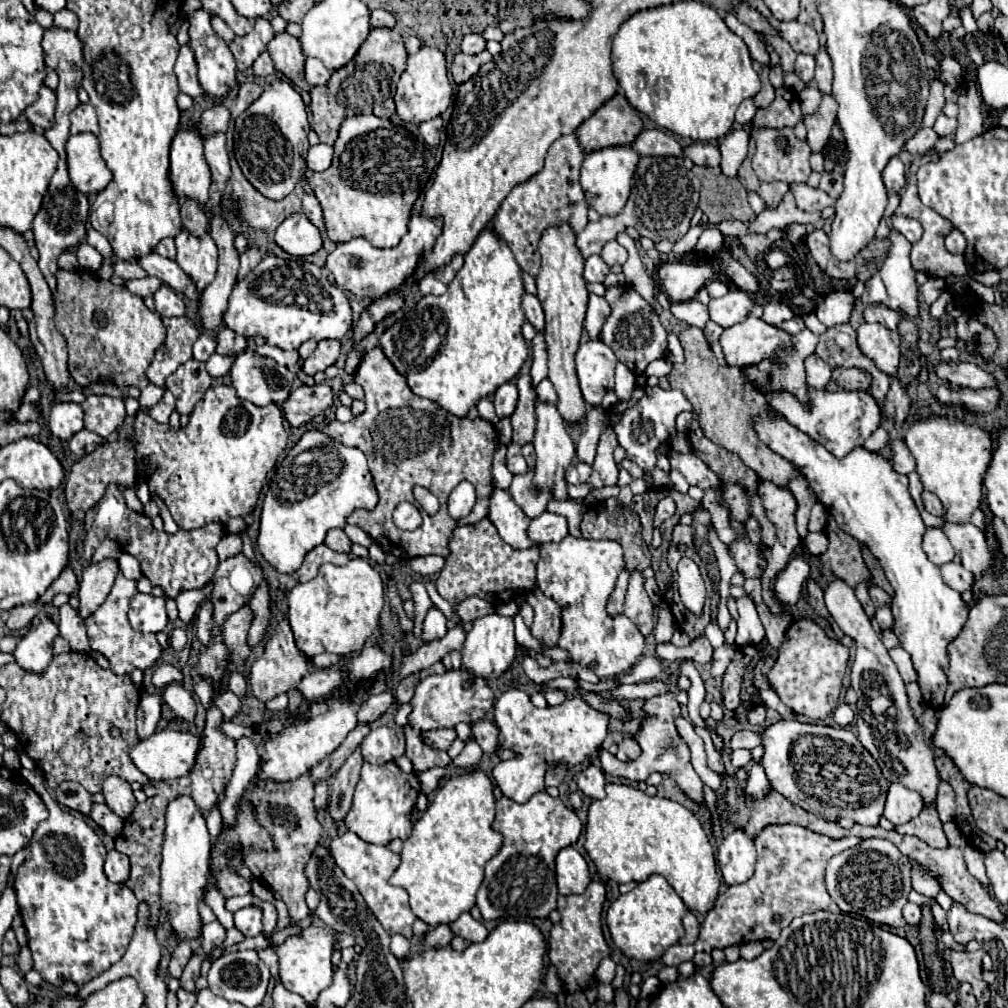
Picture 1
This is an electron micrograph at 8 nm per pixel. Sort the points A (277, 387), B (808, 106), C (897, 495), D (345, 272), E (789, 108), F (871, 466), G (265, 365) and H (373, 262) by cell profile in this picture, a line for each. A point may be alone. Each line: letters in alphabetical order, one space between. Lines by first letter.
A G
B
C F
D H
E

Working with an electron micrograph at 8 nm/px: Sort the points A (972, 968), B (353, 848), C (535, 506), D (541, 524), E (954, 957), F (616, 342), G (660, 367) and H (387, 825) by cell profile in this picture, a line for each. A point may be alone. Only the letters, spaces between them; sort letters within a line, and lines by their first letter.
A E
B
C
D
F
G
H

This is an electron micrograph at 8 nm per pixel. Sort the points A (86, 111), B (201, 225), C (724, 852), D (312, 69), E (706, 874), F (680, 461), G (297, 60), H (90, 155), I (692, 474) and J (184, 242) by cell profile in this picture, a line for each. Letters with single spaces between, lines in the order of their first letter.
A
B
C
D
E
F I
G
H
J

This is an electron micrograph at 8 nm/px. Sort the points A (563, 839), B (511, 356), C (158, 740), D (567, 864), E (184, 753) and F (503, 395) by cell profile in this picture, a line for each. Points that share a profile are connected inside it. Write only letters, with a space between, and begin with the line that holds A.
A
B
C E
D
F

